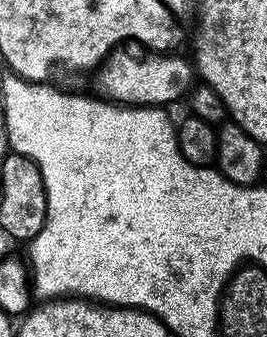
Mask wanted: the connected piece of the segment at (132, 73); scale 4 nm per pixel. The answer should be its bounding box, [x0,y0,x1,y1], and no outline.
[96,48,195,107]

